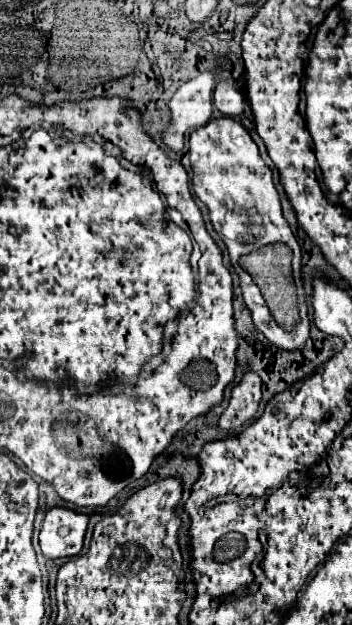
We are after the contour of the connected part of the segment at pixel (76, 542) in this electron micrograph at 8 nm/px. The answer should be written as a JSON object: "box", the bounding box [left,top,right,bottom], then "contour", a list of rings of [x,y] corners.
{"box":[39,508,87,558],"contour":[[[51,508],[45,514],[39,544],[45,558],[71,558],[81,552],[87,516],[71,508]]]}

